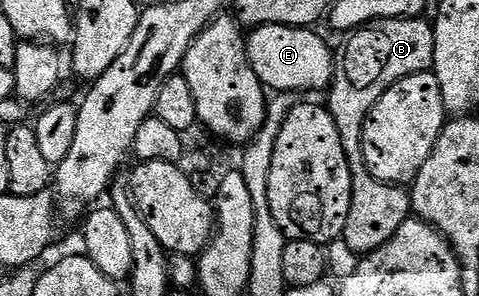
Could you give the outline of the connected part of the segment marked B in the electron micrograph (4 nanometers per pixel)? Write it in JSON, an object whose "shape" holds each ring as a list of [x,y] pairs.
{"shape":[[[427,18],[381,19],[358,31],[351,32],[344,56],[339,56],[334,67],[332,86],[327,92],[326,106],[338,125],[338,137],[342,137],[342,149],[348,154],[352,174],[352,200],[346,217],[342,238],[350,249],[363,257],[377,251],[410,217],[412,200],[403,186],[383,183],[366,169],[362,133],[364,122],[377,101],[398,81],[408,75],[432,71],[436,33]]]}

